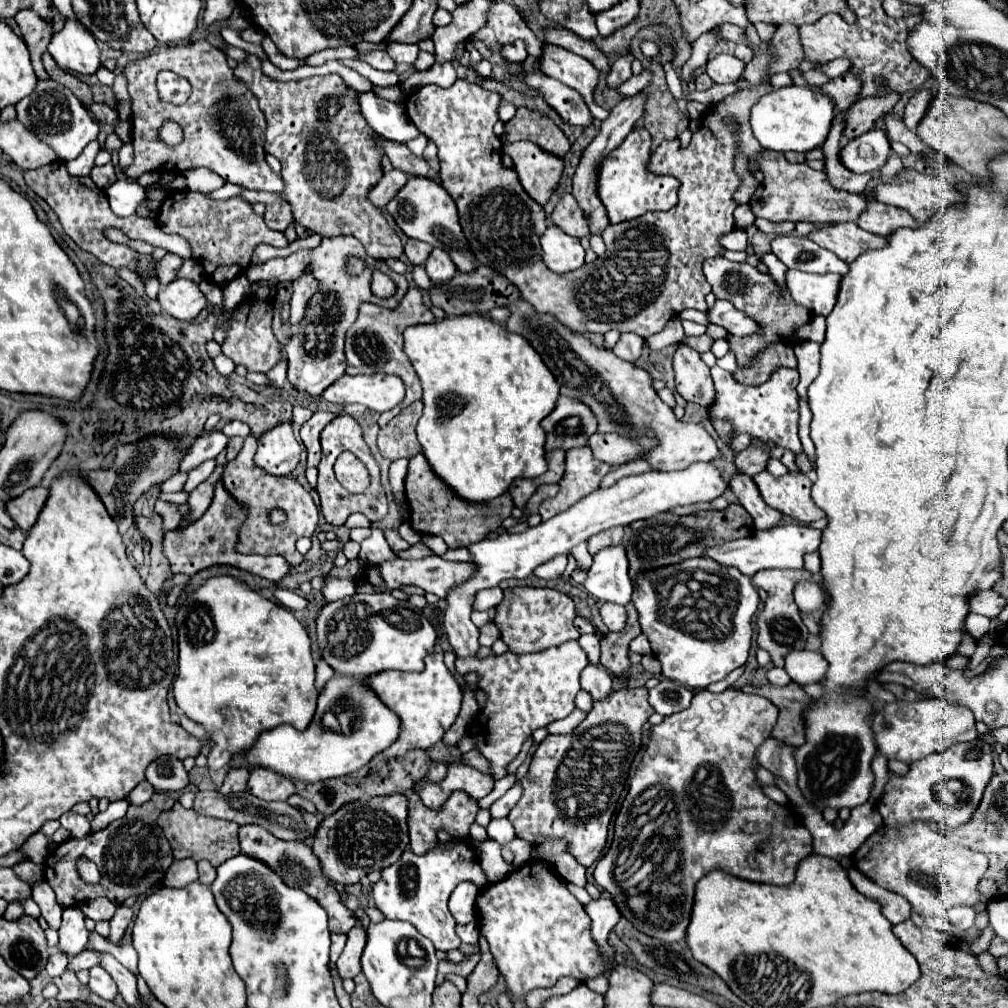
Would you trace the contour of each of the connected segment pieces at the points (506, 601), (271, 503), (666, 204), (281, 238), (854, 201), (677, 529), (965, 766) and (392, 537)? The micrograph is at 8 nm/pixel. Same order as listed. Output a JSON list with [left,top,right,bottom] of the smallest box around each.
[[494,587,580,655],[222,433,318,567],[596,127,678,225],[156,191,288,289],[750,151,866,223],[628,503,752,575],[878,739,994,827],[384,531,410,551]]

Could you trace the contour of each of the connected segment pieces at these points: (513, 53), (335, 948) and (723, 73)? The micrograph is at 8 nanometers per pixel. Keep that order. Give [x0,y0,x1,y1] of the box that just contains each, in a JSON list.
[[502,43,526,61],[330,933,346,963],[706,53,746,83]]

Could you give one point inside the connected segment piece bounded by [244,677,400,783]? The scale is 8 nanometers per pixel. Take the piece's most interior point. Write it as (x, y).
(317, 753)

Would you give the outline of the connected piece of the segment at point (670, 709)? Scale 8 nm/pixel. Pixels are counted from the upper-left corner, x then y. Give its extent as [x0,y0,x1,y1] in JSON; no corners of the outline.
[650,679,694,715]

